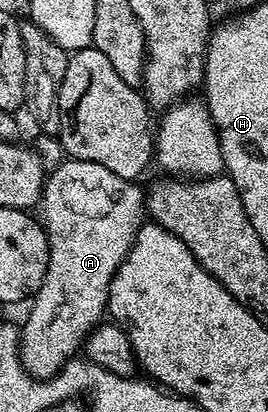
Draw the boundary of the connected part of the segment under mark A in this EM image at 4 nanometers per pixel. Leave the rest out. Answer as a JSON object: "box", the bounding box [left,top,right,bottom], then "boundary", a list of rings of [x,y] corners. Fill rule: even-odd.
{"box":[20,159,146,381],"boundary":[[[65,159],[65,164],[60,164],[56,169],[47,173],[44,181],[44,195],[38,205],[39,211],[44,211],[42,215],[42,224],[46,237],[46,259],[48,265],[44,271],[42,278],[42,286],[31,297],[32,309],[28,312],[28,317],[25,318],[24,324],[20,328],[20,363],[24,365],[25,373],[29,377],[37,376],[40,380],[51,381],[56,373],[73,359],[81,351],[84,338],[105,319],[108,311],[108,295],[110,294],[110,286],[114,274],[122,266],[122,262],[127,258],[128,252],[132,248],[132,244],[136,241],[136,235],[141,224],[146,220],[146,192],[139,183],[127,180],[126,178],[118,178],[118,174],[114,174],[110,170],[106,170],[106,166],[98,166],[98,162],[86,162],[85,160]]]}

